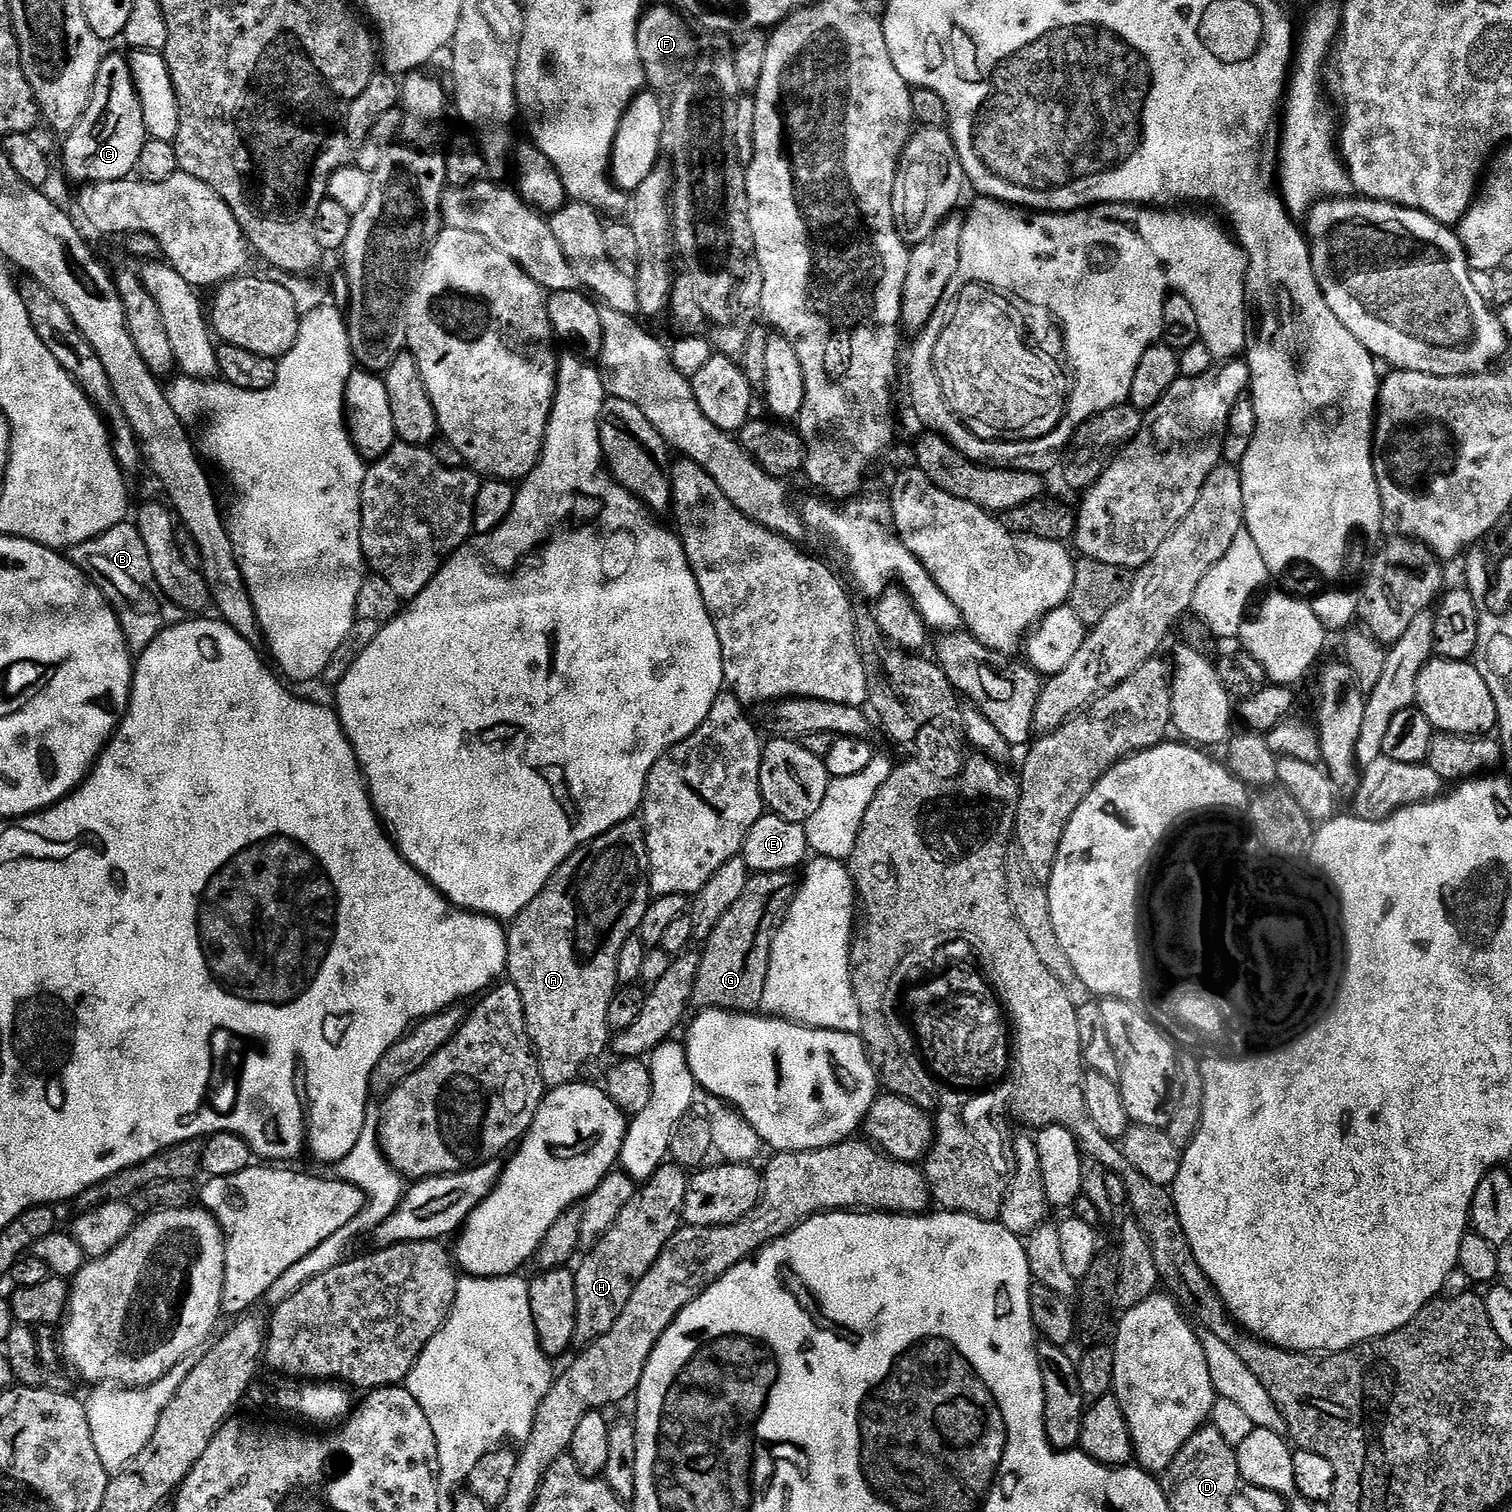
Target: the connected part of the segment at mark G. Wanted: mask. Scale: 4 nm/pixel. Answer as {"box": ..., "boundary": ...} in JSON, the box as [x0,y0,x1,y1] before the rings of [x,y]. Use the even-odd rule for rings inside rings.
{"box":[692,872,794,1013],"boundary":[[[757,872],[749,875],[746,890],[738,902],[722,914],[718,926],[706,938],[708,944],[702,948],[700,969],[696,986],[692,991],[692,1004],[697,1009],[727,1008],[736,1012],[755,1013],[760,1008],[764,993],[764,973],[768,971],[767,959],[752,960],[752,951],[760,940],[760,927],[768,916],[772,899],[783,888],[788,888],[794,878],[792,872]]]}

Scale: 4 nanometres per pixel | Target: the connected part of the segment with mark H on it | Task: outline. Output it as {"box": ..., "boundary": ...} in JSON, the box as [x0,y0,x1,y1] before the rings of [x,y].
{"box":[575,1162,689,1346],"boundary":[[[665,1162],[650,1177],[637,1187],[636,1193],[626,1202],[622,1214],[614,1226],[597,1244],[587,1249],[584,1261],[579,1261],[580,1268],[575,1269],[576,1293],[578,1294],[578,1314],[576,1315],[575,1343],[580,1346],[592,1344],[614,1322],[618,1322],[630,1294],[638,1282],[658,1262],[658,1254],[670,1242],[670,1238],[682,1227],[684,1202],[688,1189],[689,1173],[675,1162]]]}

